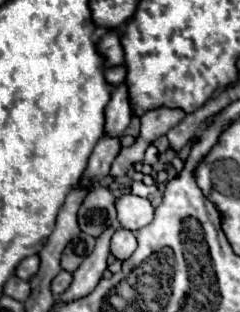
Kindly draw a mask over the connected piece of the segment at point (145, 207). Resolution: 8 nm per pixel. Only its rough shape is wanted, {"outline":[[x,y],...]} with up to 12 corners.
{"outline":[[133,194],[115,198],[121,228],[131,232],[153,220],[151,202]]}

